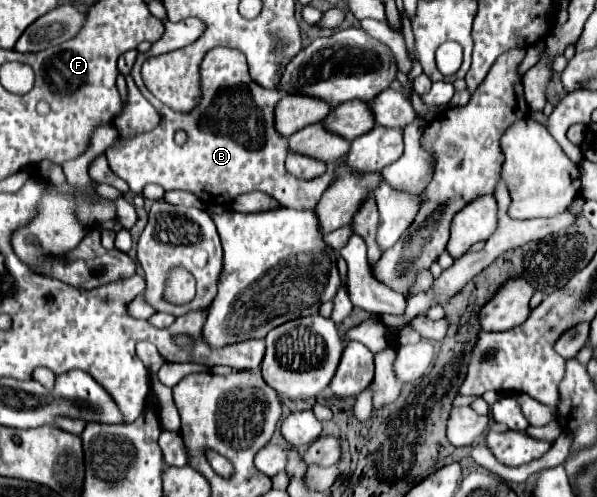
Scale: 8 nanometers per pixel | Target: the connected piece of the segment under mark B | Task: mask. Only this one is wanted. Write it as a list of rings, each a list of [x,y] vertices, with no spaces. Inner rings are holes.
[[[186,18],[182,22],[166,22],[164,36],[152,44],[146,54],[138,54],[132,68],[132,78],[144,98],[158,110],[160,124],[144,134],[118,136],[106,150],[108,164],[116,176],[128,182],[134,194],[140,194],[146,184],[160,184],[164,190],[188,190],[194,192],[206,206],[230,206],[230,202],[244,192],[264,192],[278,204],[292,208],[316,206],[322,192],[332,182],[332,172],[326,172],[312,180],[300,180],[288,176],[284,158],[288,152],[288,138],[274,126],[274,110],[280,102],[276,90],[266,90],[248,74],[246,58],[234,48],[214,48],[200,64],[202,94],[196,108],[190,112],[176,112],[156,100],[148,88],[140,82],[140,68],[146,58],[185,47],[204,32],[204,22],[198,18]],[[178,130],[186,132],[186,142],[180,146],[174,142]]]

